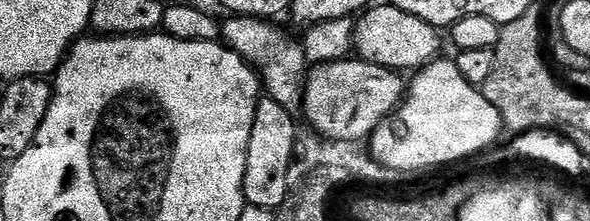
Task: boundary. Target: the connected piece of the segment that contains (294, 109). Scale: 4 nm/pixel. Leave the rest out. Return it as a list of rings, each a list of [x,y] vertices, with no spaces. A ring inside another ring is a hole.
[[[229,16],[221,22],[221,38],[224,45],[234,50],[257,71],[264,93],[271,100],[283,104],[287,112],[294,116],[302,113],[305,104],[305,75],[307,63],[305,50],[300,41],[292,38],[285,30],[280,30],[273,20],[263,18],[242,18]]]

